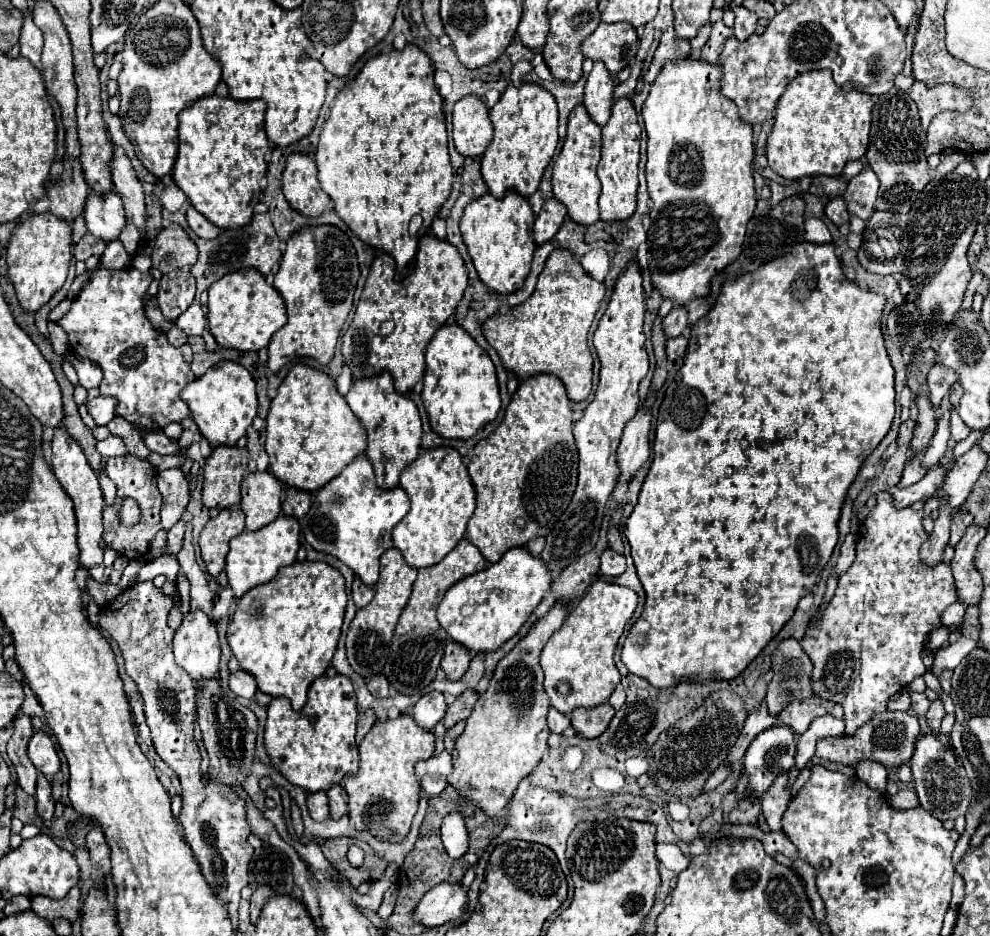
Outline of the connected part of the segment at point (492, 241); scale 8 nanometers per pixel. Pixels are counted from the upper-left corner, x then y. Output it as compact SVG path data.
M508 191L502 199L496 199L490 193L484 193L476 201L470 201L464 209L460 231L468 247L468 253L474 261L474 267L480 279L496 293L512 293L520 289L530 273L532 253L536 249L532 237L534 213L526 197L516 191Z

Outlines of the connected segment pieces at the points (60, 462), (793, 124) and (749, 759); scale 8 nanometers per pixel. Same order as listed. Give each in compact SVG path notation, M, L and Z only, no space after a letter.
M58 429L54 433L54 439L52 439L50 467L52 467L52 473L56 475L56 479L60 481L62 489L68 493L68 497L74 503L74 513L76 513L76 521L78 521L78 545L82 551L80 553L80 565L82 565L82 569L88 571L88 575L92 579L102 581L102 577L104 577L104 563L102 563L102 555L104 555L104 547L102 547L104 495L102 495L102 489L100 489L100 483L98 483L94 469L88 465L88 461L84 457L84 451L62 429Z
M812 71L804 73L790 81L788 89L778 101L774 127L768 137L768 165L774 173L782 175L788 181L800 179L800 177L838 177L848 161L862 159L868 149L868 135L870 135L870 123L872 123L872 97L866 93L854 91L842 91L832 79L832 73L828 71Z
M774 725L764 733L760 733L760 737L756 737L748 747L742 761L742 777L746 777L746 793L756 801L760 801L762 795L772 787L776 777L794 767L794 753L796 753L796 735L790 729L784 729L784 725Z

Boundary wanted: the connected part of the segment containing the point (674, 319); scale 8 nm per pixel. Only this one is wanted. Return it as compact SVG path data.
M686 307L684 309L672 309L664 319L662 319L662 331L668 339L678 337L682 333L682 329L686 327Z

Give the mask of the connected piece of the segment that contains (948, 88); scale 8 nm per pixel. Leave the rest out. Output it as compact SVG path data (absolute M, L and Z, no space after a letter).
M914 81L912 89L910 89L910 97L918 105L924 131L928 129L932 117L936 117L938 113L942 113L946 109L958 109L958 111L970 109L970 97L960 89L954 89L952 85L928 87L920 81Z

